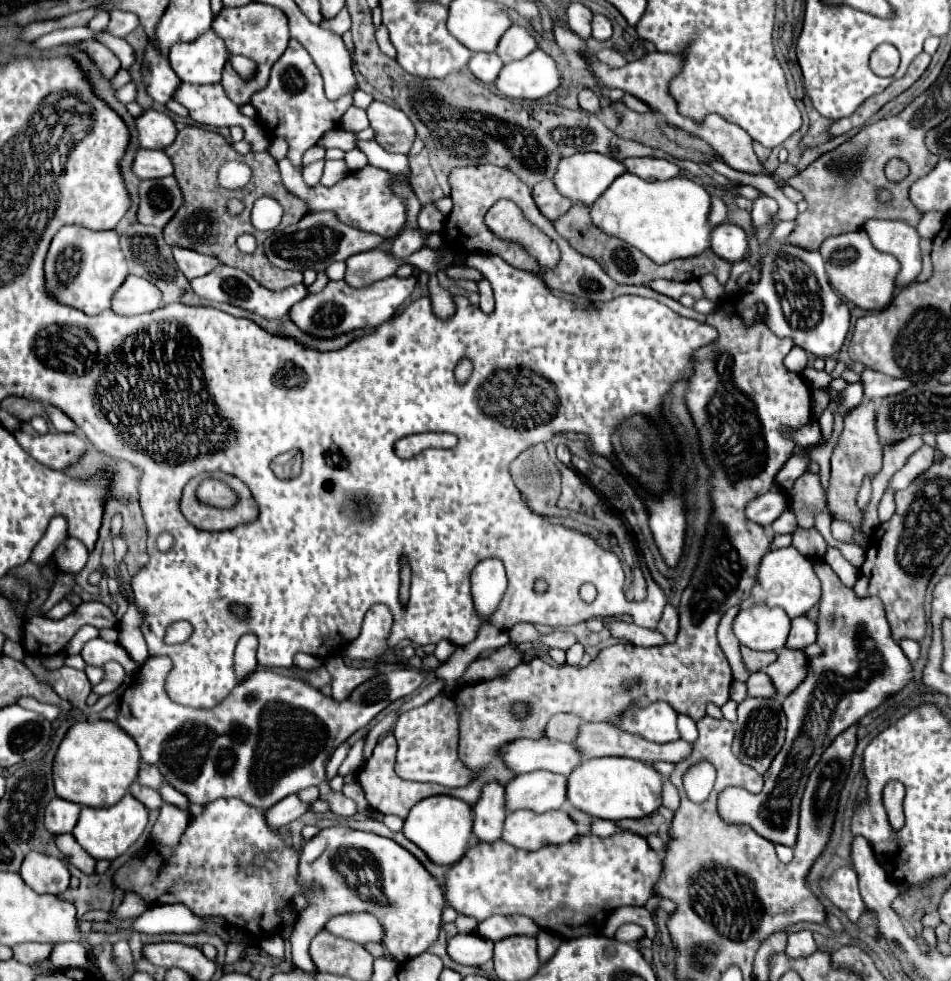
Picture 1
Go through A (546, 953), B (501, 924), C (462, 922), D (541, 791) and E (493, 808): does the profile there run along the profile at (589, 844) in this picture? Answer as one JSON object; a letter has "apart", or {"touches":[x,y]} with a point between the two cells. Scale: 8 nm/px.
{"A":{"touches":[552,931]},"B":{"touches":[513,914]},"C":{"touches":[468,916]},"D":"apart","E":{"touches":[489,842]}}

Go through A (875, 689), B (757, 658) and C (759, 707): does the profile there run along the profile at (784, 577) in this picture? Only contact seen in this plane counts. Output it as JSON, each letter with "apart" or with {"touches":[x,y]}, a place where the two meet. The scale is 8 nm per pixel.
{"A":{"touches":[819,581]},"B":"apart","C":"apart"}

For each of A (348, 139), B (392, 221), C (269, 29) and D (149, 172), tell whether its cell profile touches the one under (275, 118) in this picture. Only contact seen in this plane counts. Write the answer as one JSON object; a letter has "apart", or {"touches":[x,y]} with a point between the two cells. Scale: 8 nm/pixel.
{"A":{"touches":[325,132]},"B":{"touches":[292,162]},"C":{"touches":[270,71]},"D":"apart"}

